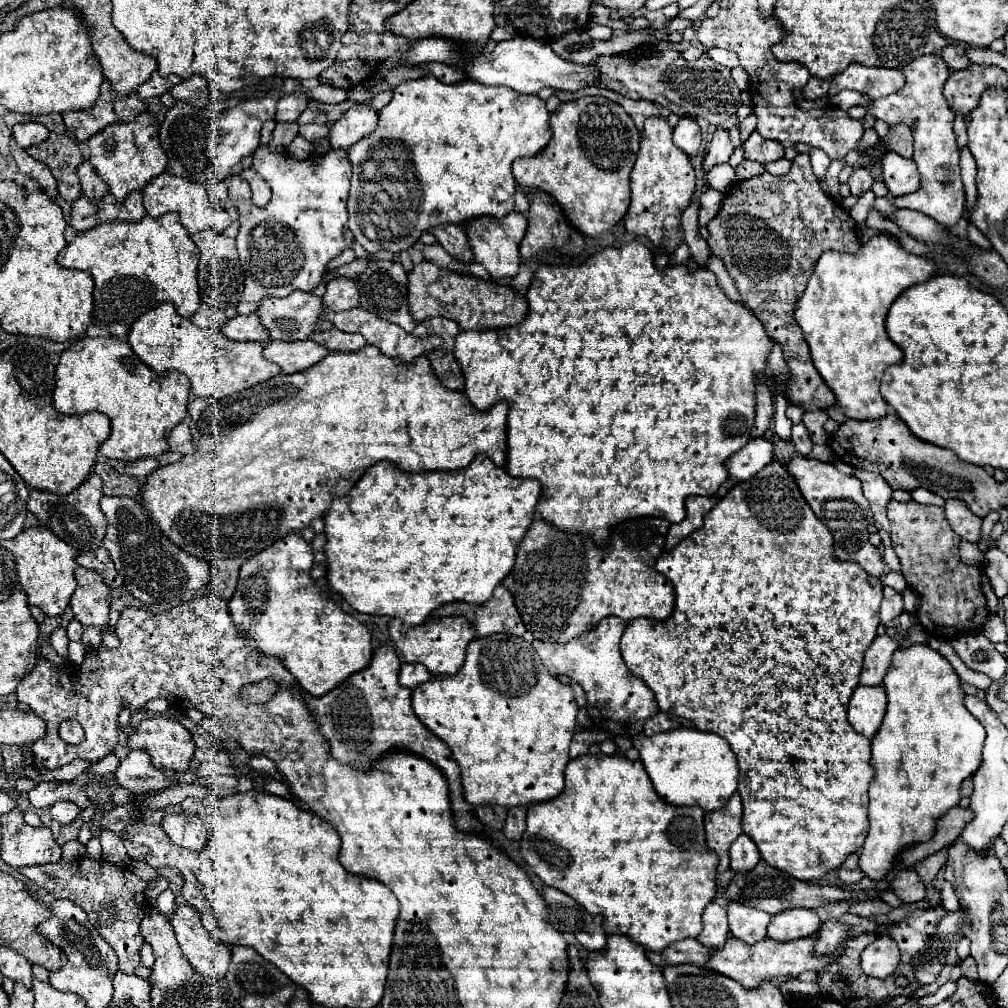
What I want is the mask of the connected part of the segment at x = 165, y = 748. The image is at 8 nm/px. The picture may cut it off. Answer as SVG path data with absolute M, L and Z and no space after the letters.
M168 718L142 720L134 734L128 736L128 748L146 750L154 768L170 768L174 772L188 772L194 756L190 732L180 722Z

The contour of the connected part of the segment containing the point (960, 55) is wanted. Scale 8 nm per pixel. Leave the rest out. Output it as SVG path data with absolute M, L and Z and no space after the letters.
M956 44L946 46L946 48L940 52L940 56L942 56L942 60L948 64L950 72L958 72L958 70L962 70L962 68L968 68L968 64L970 64L964 48L962 48L962 46L956 46Z

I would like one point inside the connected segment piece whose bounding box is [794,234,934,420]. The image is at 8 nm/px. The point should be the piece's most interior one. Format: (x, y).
(842, 311)

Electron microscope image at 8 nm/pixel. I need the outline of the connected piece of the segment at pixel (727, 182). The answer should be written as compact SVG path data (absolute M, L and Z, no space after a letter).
M720 164L718 168L712 168L706 176L706 186L718 190L720 194L726 194L736 184L736 174L730 164Z

